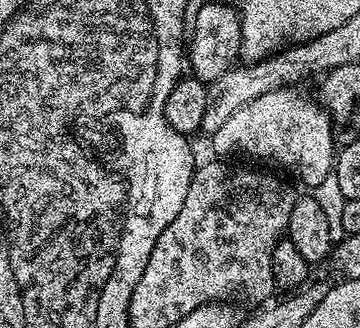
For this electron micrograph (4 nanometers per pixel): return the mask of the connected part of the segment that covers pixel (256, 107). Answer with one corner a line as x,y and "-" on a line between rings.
291,86
279,87
262,97
254,97
238,113
230,113
226,121
210,136
210,143
217,156
228,157
231,151
241,151
256,159
273,159
284,167
289,167
306,188
318,186
327,174
334,169
338,155
338,143
332,136
333,116
315,98
307,99
300,91

